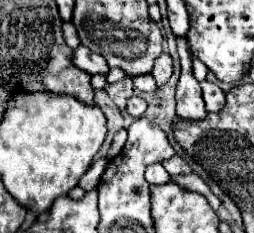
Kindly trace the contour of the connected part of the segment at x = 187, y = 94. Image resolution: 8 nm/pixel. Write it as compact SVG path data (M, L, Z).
M176 38L178 42L178 56L182 64L182 74L178 80L178 90L176 90L176 114L186 120L202 120L206 116L204 100L202 100L202 90L200 82L194 78L192 72L192 52L188 48L186 38Z

